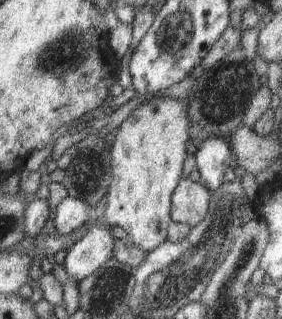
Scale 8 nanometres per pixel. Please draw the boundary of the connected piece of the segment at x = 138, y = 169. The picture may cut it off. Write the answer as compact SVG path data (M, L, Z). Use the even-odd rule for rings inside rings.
M154 97L150 101L143 101L127 119L121 123L116 131L115 142L111 145L111 183L107 191L107 207L103 215L93 223L89 220L67 235L61 235L65 239L63 247L67 250L82 239L95 227L95 225L107 225L107 227L120 227L129 235L129 241L143 249L145 253L154 251L167 240L168 226L173 222L170 216L172 196L182 178L182 170L186 159L187 141L189 139L189 115L188 105L183 100L168 99L167 97Z

